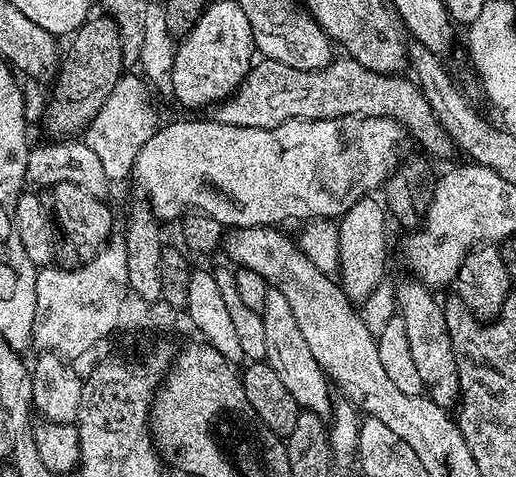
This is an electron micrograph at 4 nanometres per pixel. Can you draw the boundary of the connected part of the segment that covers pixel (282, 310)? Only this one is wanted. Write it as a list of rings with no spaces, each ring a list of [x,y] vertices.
[[[268,289],[265,296],[265,308],[261,311],[263,323],[265,324],[265,360],[277,372],[278,378],[293,392],[300,408],[320,414],[330,415],[333,409],[332,383],[328,379],[328,374],[317,364],[313,358],[309,347],[305,344],[304,334],[300,331],[300,326],[296,323],[296,317],[287,300],[281,292]]]

